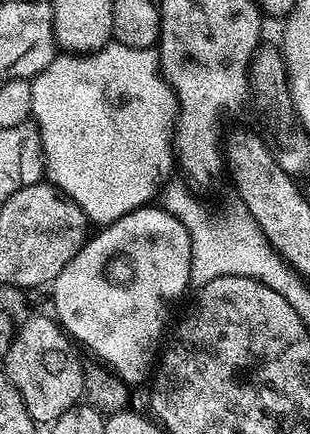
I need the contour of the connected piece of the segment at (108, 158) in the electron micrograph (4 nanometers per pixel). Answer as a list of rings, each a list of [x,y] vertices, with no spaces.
[[[110,43],[93,53],[79,54],[61,51],[42,73],[38,73],[36,77],[32,78],[31,82],[31,107],[33,108],[31,117],[37,126],[38,135],[41,136],[43,173],[48,184],[53,185],[60,193],[64,193],[66,197],[72,199],[81,208],[89,222],[97,227],[110,225],[113,221],[122,219],[129,212],[158,200],[156,199],[157,192],[161,188],[164,190],[170,184],[168,181],[173,169],[175,173],[173,129],[177,126],[177,97],[173,94],[172,87],[165,82],[161,75],[161,60],[157,58],[156,48],[136,49]]]

